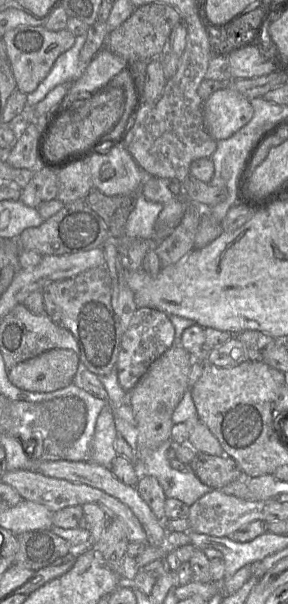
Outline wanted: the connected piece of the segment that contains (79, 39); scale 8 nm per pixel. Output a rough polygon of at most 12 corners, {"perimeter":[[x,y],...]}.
{"perimeter":[[86,33],[55,61],[47,77],[27,95],[34,107],[57,85],[73,83],[85,66],[80,51]]}

